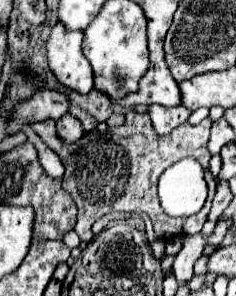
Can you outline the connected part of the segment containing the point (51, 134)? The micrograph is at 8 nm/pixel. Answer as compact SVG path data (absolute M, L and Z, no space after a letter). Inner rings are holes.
M210 118L202 120L198 126L190 126L186 122L178 128L174 128L174 132L170 132L168 136L156 136L156 134L150 136L148 132L144 132L144 134L132 132L128 136L116 136L112 130L106 130L106 132L90 130L90 132L84 132L84 136L72 144L60 142L54 120L36 122L32 128L48 144L48 148L58 152L58 156L66 168L62 186L74 198L74 202L78 206L78 222L76 222L74 230L82 242L90 242L92 224L110 212L130 212L130 214L144 212L144 214L148 214L154 224L156 236L164 238L164 240L170 240L170 238L176 238L182 234L198 234L202 230L202 224L206 222L206 216L210 212L210 204L214 198L214 190L216 190L216 180L208 170L210 152L206 148L206 142L210 136L210 126L212 126ZM182 158L194 158L202 164L205 180L208 182L208 200L198 214L186 216L186 218L172 218L160 208L156 184L158 184L158 176L168 166L172 166L174 162L178 162Z

